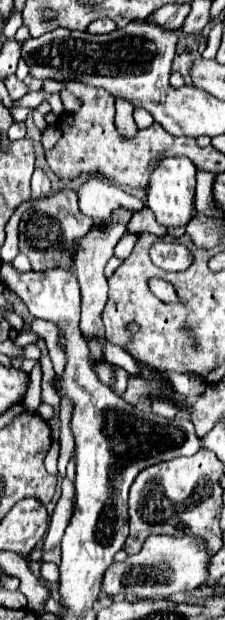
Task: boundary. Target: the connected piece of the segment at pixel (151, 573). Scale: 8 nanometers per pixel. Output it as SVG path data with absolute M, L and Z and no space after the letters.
M151 535L143 543L137 555L127 557L123 563L113 563L103 577L103 589L107 595L133 593L135 597L167 597L179 591L191 591L207 579L209 555L201 539L197 537L171 537Z

